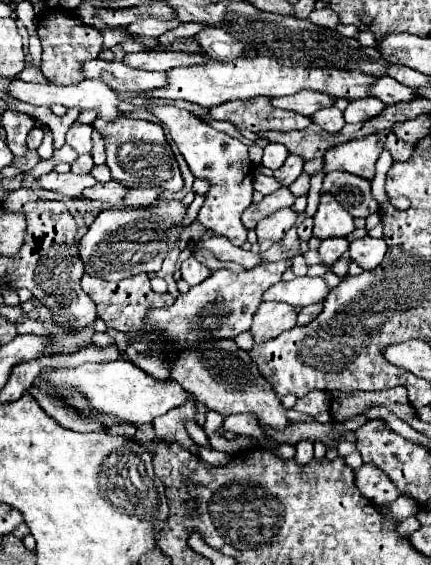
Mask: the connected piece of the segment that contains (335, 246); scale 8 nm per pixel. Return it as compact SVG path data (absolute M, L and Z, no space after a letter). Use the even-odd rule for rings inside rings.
M323 239L321 247L319 247L319 257L321 257L321 265L325 265L327 269L333 267L335 261L339 261L339 257L349 249L349 241L347 239Z

